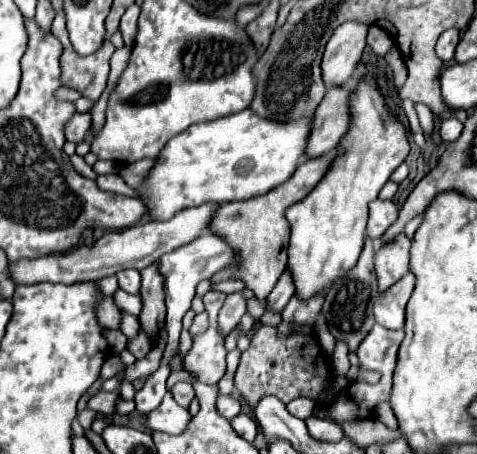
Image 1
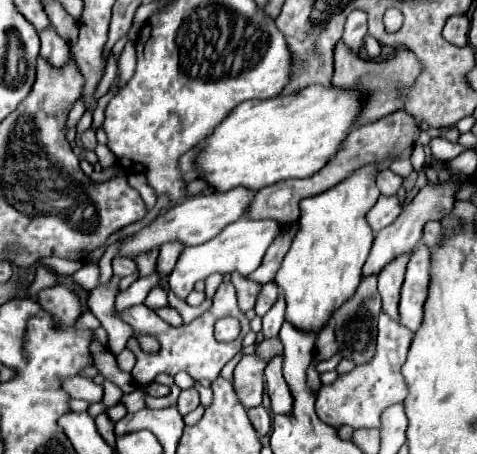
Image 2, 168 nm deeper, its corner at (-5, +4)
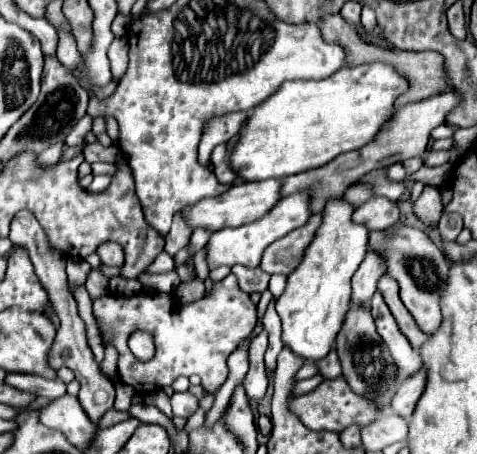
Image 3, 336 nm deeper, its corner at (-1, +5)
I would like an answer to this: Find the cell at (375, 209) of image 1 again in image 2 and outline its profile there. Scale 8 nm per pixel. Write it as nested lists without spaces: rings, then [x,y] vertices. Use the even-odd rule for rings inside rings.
[[[380,196],[378,202],[368,212],[368,224],[374,232],[378,232],[380,228],[386,228],[388,224],[392,224],[400,216],[400,212],[402,208],[396,196]]]

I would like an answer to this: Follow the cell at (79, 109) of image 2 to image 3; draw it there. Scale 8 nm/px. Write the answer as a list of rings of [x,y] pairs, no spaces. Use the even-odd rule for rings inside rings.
[[[56,143],[56,145],[51,145],[48,149],[44,150],[38,156],[38,161],[41,165],[47,166],[56,163],[62,155],[63,143]]]

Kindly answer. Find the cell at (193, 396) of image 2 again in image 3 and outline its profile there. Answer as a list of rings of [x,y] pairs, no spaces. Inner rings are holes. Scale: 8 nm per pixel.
[[[184,391],[184,393],[174,393],[172,395],[172,413],[176,417],[188,419],[196,409],[198,409],[198,399],[192,393]]]

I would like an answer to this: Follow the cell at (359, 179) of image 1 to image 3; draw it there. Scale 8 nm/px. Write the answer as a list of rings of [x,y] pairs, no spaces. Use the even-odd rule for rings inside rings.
[[[342,199],[326,203],[324,219],[312,245],[306,249],[296,271],[288,275],[288,285],[276,301],[276,311],[282,319],[284,347],[312,363],[324,359],[334,349],[336,335],[350,309],[350,279],[366,255],[368,229],[354,225],[350,219],[352,213],[354,207]]]

